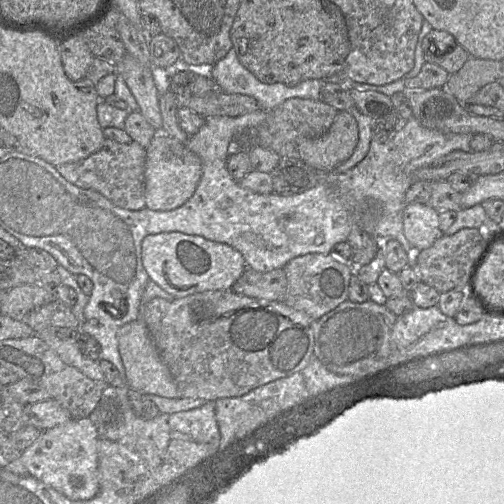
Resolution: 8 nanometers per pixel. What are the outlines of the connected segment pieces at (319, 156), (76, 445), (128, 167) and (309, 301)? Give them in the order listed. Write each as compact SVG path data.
M338 111L329 130L319 138L304 139L298 145L300 159L308 165L321 170L331 171L353 154L359 141L358 124L349 111Z
M89 417L71 419L50 429L21 452L27 473L72 500L87 500L99 491L98 432Z
M105 139L102 147L88 157L54 167L71 184L82 189L94 190L117 207L127 210L141 210L146 207L145 162L146 149L137 142L122 144Z
M306 254L290 260L283 268L287 278L287 289L283 302L288 306L305 312L314 320L336 308L348 299L350 278L354 274L349 263L331 254Z

